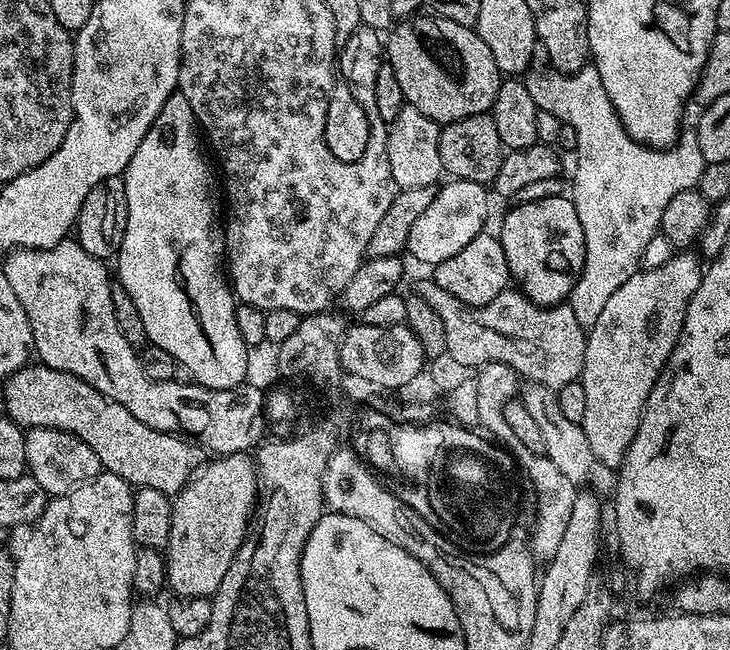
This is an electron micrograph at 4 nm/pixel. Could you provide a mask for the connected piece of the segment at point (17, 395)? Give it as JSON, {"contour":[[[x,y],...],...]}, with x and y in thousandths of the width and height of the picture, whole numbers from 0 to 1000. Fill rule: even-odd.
{"contour":[[[40,558],[4,586],[10,645],[29,658],[78,658],[101,668],[134,698],[138,722],[156,728],[186,751],[210,751],[244,760],[275,718],[275,691],[262,675],[234,665],[218,665],[184,643],[162,618],[141,609],[129,594],[101,575]]]}

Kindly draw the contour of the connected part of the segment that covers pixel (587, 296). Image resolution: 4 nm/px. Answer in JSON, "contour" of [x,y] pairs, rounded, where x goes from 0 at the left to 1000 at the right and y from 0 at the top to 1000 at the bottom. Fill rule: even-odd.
{"contour":[[[952,202],[940,203],[914,228],[890,228],[879,222],[879,231],[885,232],[882,237],[874,234],[874,249],[866,249],[852,268],[827,277],[830,283],[825,286],[781,286],[781,306],[792,323],[792,342],[797,342],[800,408],[775,465],[801,508],[819,495],[836,452],[877,412],[877,392],[885,385],[885,372],[904,355],[912,311],[918,311],[923,298],[947,295],[958,285],[966,249],[962,231],[956,231]]]}

